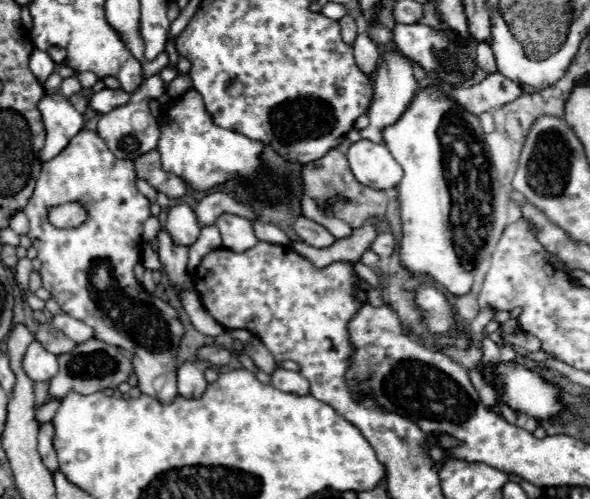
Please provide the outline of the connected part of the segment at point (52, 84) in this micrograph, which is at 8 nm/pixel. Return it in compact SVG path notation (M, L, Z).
M56 71L42 83L46 95L54 95L54 93L58 93L58 91L60 91L60 85L62 85L62 77L60 77Z

